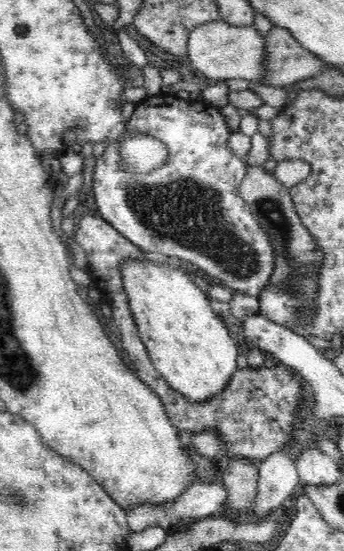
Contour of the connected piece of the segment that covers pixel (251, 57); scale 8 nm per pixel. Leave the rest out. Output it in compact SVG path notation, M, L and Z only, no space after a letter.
M221 17L214 22L203 23L189 33L186 55L193 72L209 83L230 79L261 82L266 77L265 36L254 24L237 27Z

